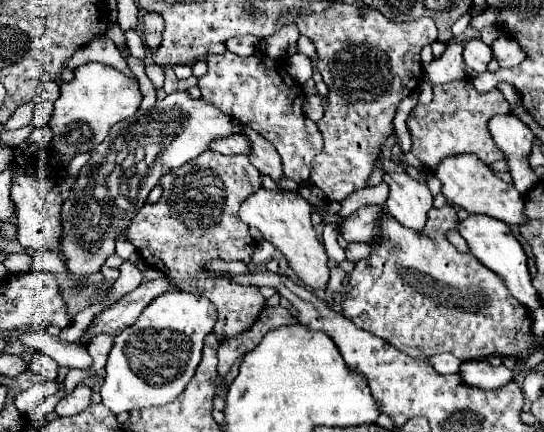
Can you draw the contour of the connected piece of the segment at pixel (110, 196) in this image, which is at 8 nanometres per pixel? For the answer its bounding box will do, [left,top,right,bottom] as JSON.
[61,93,243,275]

